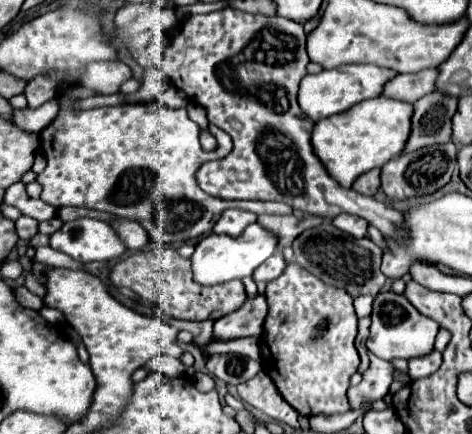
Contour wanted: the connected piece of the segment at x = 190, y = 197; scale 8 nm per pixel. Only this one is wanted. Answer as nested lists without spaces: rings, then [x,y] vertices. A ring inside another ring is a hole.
[[[60,98],[58,116],[40,132],[40,148],[48,160],[46,168],[36,176],[36,182],[42,186],[42,200],[52,204],[54,208],[78,206],[90,210],[106,210],[120,218],[136,220],[154,242],[174,244],[186,242],[198,236],[212,232],[220,214],[226,208],[250,210],[254,214],[292,214],[292,208],[282,202],[254,202],[254,200],[222,200],[206,194],[198,182],[196,172],[202,164],[210,160],[224,158],[230,148],[230,136],[218,126],[208,126],[208,130],[216,136],[218,148],[212,152],[204,152],[198,134],[200,126],[192,122],[184,108],[172,110],[160,100],[154,102],[138,102],[138,104],[120,104],[120,106],[104,106],[90,110],[74,110],[68,98]]]

